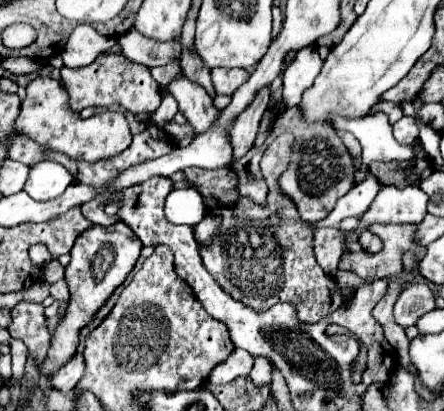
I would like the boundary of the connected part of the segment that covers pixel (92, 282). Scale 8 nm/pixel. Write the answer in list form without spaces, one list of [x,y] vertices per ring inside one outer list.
[[[118,220],[112,226],[92,226],[76,238],[74,248],[70,252],[72,260],[66,266],[70,302],[68,302],[64,320],[58,324],[54,332],[54,344],[50,348],[50,356],[46,356],[46,372],[54,374],[66,360],[70,360],[70,356],[76,352],[76,346],[78,346],[80,328],[84,328],[90,322],[96,310],[126,280],[128,272],[134,268],[140,256],[140,250],[142,250],[142,242],[124,220]]]

